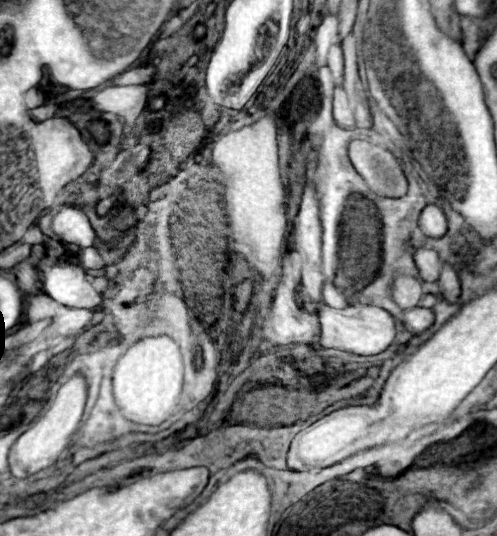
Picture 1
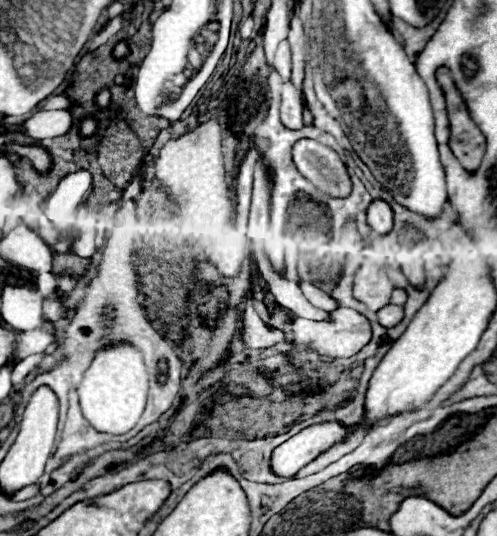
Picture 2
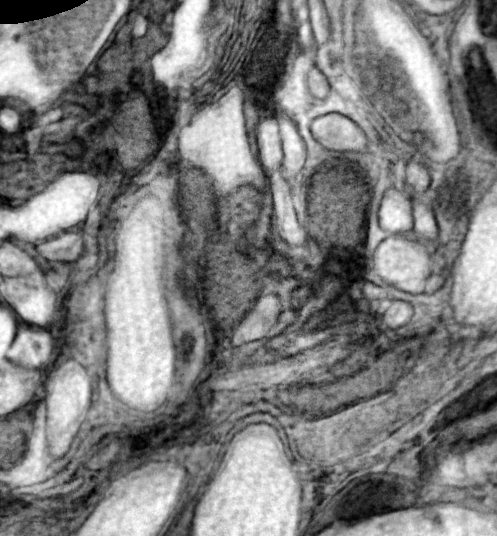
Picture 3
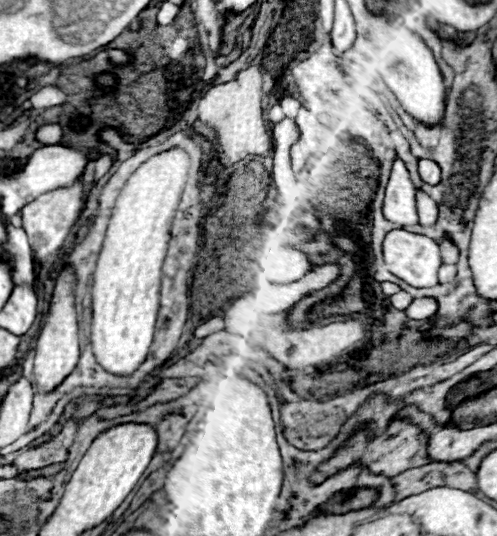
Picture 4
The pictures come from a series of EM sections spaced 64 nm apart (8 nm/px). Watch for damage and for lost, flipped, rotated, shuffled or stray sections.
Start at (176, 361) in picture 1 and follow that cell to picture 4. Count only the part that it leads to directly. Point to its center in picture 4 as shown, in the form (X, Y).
(127, 276)

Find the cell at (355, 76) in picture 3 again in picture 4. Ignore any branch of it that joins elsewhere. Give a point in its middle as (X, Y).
(408, 68)

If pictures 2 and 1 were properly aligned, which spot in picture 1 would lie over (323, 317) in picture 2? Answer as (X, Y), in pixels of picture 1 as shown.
(352, 313)

